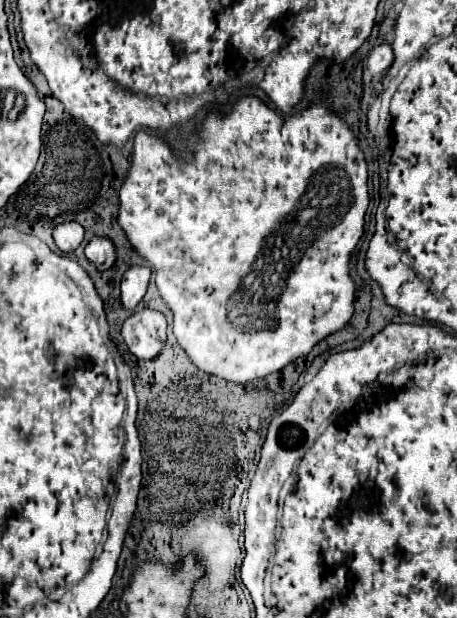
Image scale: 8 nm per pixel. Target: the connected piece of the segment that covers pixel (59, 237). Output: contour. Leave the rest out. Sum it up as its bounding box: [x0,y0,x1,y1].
[54,222,84,254]

